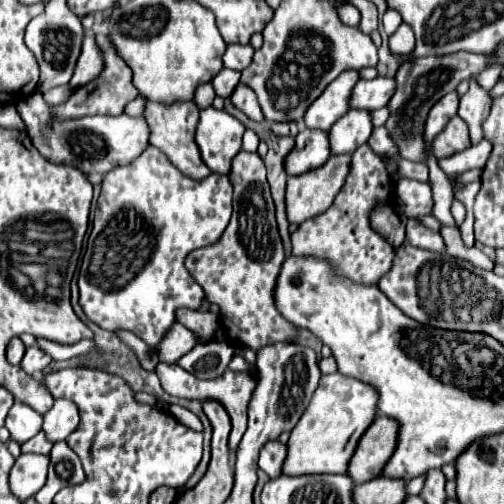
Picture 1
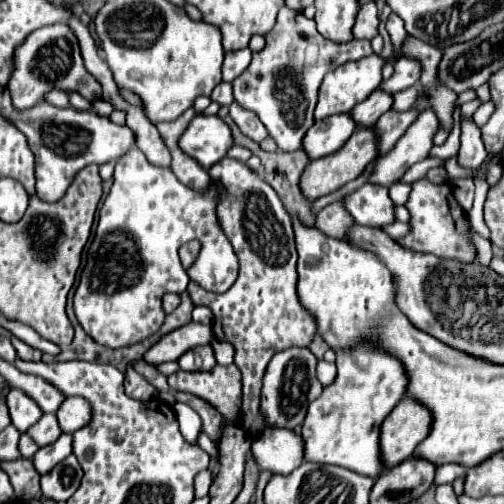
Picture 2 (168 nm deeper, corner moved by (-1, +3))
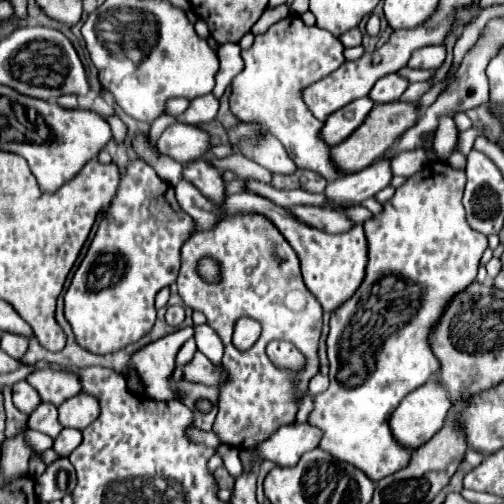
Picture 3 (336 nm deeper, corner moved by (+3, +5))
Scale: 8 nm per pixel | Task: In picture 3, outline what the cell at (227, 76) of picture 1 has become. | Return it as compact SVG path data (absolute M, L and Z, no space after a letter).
M206 94L206 96L200 96L196 100L190 102L190 108L178 116L178 122L184 122L184 124L204 124L204 122L210 122L212 118L216 118L218 114L218 98L212 96L212 94Z

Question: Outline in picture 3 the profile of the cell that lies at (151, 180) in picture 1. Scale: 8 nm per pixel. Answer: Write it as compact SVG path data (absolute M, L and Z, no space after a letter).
M130 160L120 180L120 188L110 208L104 212L96 236L90 242L90 248L64 296L66 320L70 322L82 348L94 354L110 354L138 342L152 330L156 322L154 296L164 286L174 284L178 278L180 246L188 240L188 224L192 224L192 218L184 214L184 210L180 210L174 188L168 182L160 180L160 176L156 176L156 172L144 160Z

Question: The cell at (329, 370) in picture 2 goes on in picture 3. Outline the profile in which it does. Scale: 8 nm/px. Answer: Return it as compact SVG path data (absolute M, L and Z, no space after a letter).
M318 372L312 380L310 380L310 394L312 396L316 396L316 394L320 394L320 392L324 392L328 388L328 376L324 376L322 372Z

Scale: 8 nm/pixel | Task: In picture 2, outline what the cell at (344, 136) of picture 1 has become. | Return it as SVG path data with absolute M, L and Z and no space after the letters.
M374 90L368 100L360 102L360 106L356 106L356 110L352 110L352 118L356 118L358 126L368 126L372 128L378 118L388 112L392 108L392 94L384 92L384 90Z

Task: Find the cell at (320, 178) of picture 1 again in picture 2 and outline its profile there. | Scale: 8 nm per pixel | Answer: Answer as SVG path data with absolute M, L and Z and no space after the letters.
M358 128L352 134L352 138L348 138L348 142L338 152L326 156L326 158L320 158L320 160L312 160L308 164L308 168L302 174L302 182L300 182L304 196L310 200L316 200L320 196L340 190L344 184L356 180L376 156L378 156L378 136L376 136L374 128Z

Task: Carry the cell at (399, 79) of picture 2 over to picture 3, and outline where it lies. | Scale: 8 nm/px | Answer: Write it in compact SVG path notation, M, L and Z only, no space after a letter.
M428 46L428 48L420 48L412 54L408 66L410 68L418 68L418 70L430 70L430 68L438 68L444 62L446 50L444 46Z

